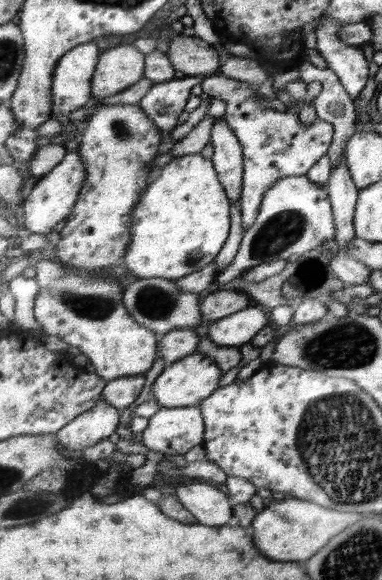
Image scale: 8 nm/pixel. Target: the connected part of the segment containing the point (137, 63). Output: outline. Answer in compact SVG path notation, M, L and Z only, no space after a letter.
M120 45L104 50L93 76L96 100L114 96L144 79L145 53L133 45Z

